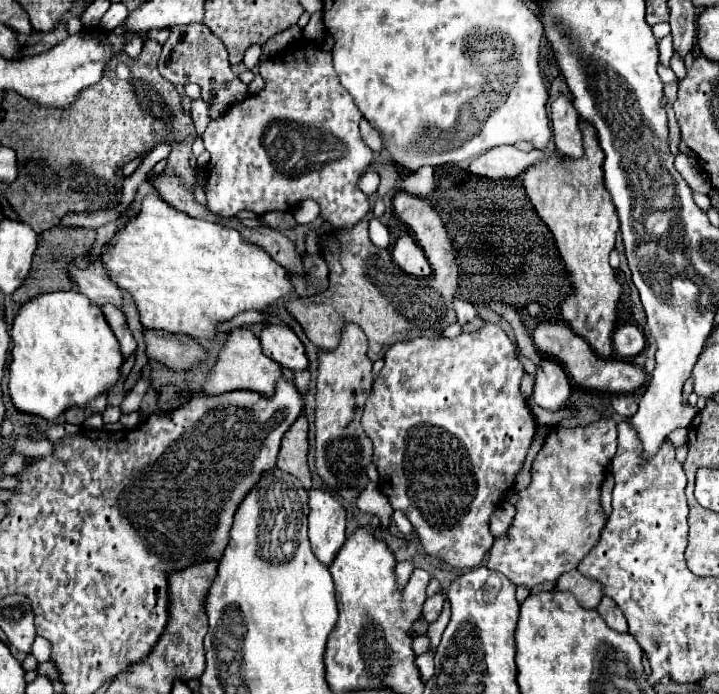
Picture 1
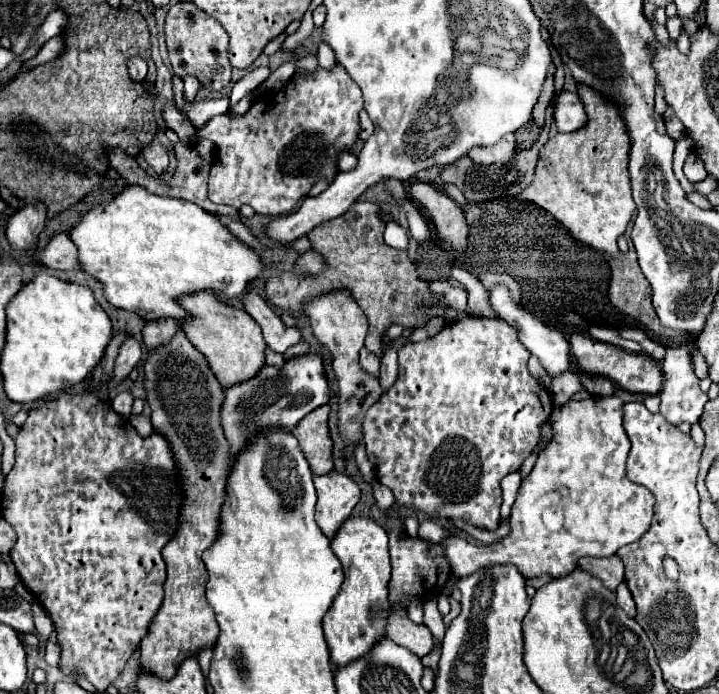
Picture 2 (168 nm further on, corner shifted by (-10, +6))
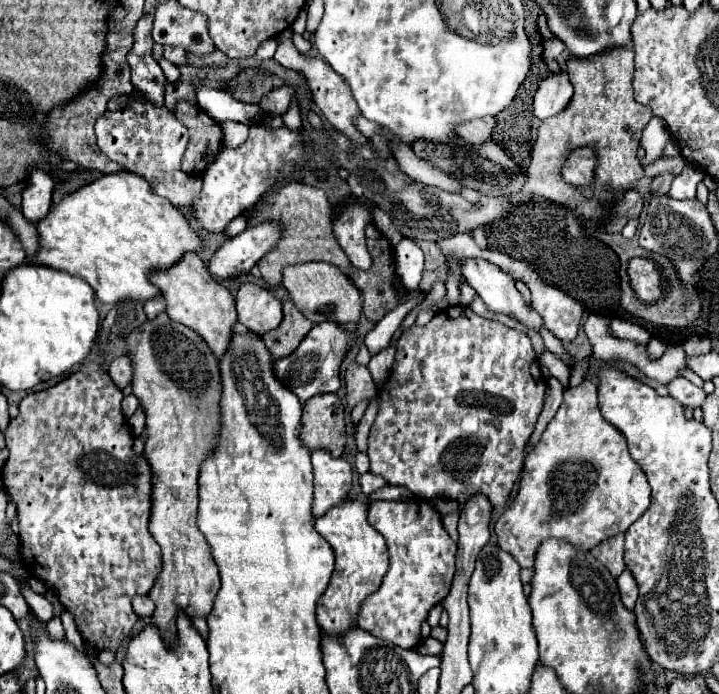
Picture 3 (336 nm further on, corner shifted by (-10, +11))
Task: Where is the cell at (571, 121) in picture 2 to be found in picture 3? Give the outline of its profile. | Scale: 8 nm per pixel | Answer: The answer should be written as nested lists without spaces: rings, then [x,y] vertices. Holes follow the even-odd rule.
[[[548,72],[546,78],[538,82],[538,90],[534,94],[534,116],[544,120],[558,112],[562,112],[570,98],[572,98],[572,84],[568,80],[568,74],[562,72]]]

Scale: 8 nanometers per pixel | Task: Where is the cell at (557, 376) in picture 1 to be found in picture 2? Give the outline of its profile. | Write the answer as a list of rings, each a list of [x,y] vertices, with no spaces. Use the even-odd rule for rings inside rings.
[[[502,285],[494,287],[492,293],[490,293],[490,303],[494,307],[494,311],[498,313],[500,319],[504,319],[506,323],[510,323],[516,331],[518,331],[518,337],[520,341],[528,347],[528,351],[532,355],[536,355],[542,363],[542,367],[548,371],[550,377],[560,377],[564,371],[568,371],[572,367],[572,359],[570,359],[570,343],[566,341],[566,337],[562,335],[562,331],[558,327],[550,327],[546,325],[544,321],[536,319],[534,315],[530,315],[526,309],[518,307],[512,297],[510,297],[510,291]]]

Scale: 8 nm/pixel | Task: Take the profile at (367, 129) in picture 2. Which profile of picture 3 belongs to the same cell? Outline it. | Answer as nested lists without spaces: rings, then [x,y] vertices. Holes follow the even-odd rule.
[[[288,28],[286,32],[280,34],[280,44],[278,44],[278,50],[276,50],[276,54],[274,54],[276,62],[280,62],[284,68],[296,70],[298,74],[304,76],[304,80],[306,80],[306,84],[308,84],[312,96],[314,96],[316,106],[320,108],[320,112],[324,114],[324,118],[326,118],[326,122],[328,122],[330,126],[334,126],[336,130],[344,132],[344,134],[350,136],[354,142],[364,144],[366,138],[360,136],[360,134],[356,132],[354,124],[352,124],[354,116],[358,116],[360,112],[358,112],[358,104],[356,104],[356,100],[354,100],[354,96],[352,96],[352,92],[350,92],[350,86],[348,86],[346,80],[344,80],[340,74],[336,74],[334,68],[330,68],[330,64],[326,64],[324,60],[314,58],[314,56],[304,56],[304,54],[300,54],[300,52],[294,48],[294,44],[292,44],[292,34],[294,34],[292,28]]]

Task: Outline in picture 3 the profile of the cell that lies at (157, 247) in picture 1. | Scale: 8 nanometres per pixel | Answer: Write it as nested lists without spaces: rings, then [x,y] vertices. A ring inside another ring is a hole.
[[[128,170],[104,174],[66,194],[36,224],[36,230],[40,248],[26,260],[84,278],[96,298],[106,304],[122,298],[146,302],[158,296],[160,292],[148,282],[148,274],[170,268],[186,252],[198,252],[200,246],[198,236],[178,208],[156,196],[142,176]]]

